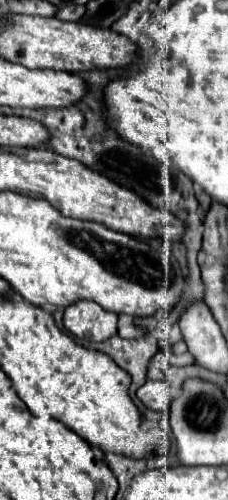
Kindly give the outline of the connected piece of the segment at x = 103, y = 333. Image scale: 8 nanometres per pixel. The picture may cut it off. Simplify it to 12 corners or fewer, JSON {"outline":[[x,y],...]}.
{"outline":[[91,301],[65,307],[63,325],[95,343],[117,335],[117,315]]}

